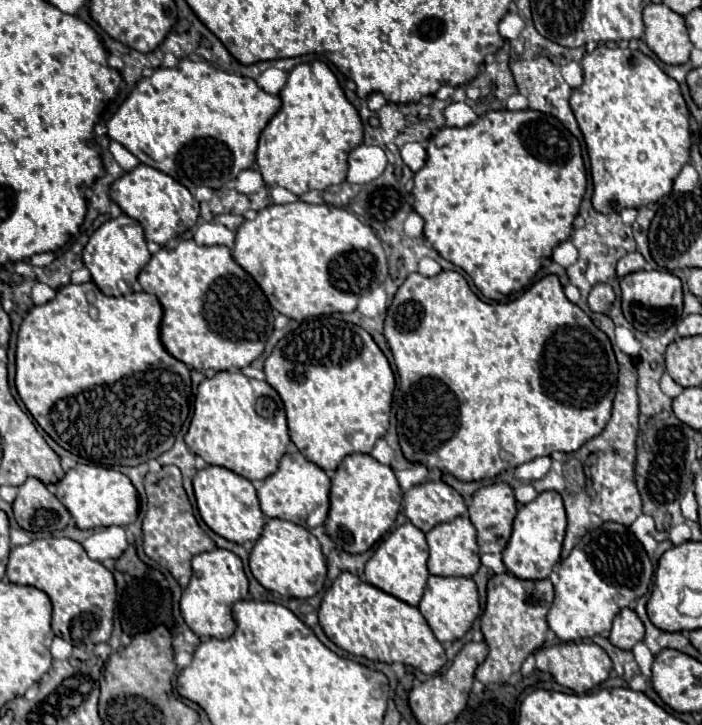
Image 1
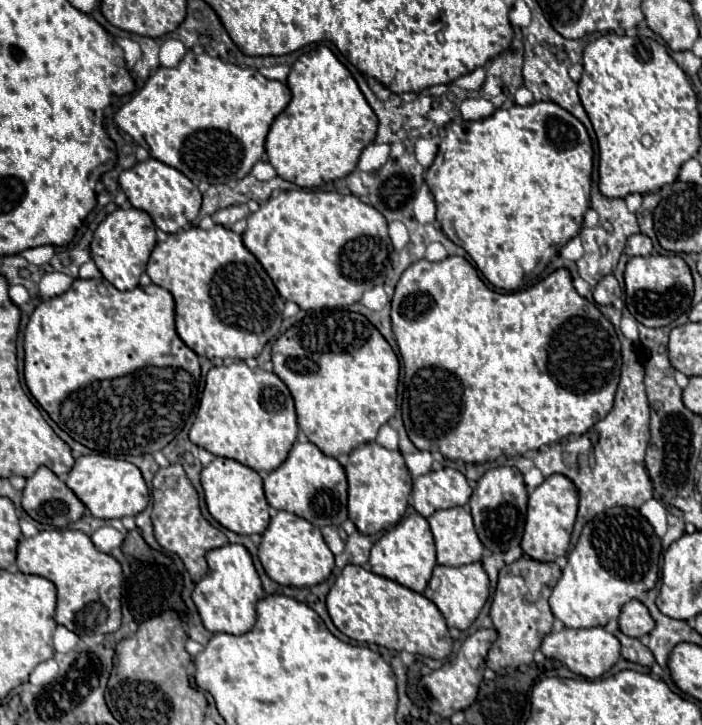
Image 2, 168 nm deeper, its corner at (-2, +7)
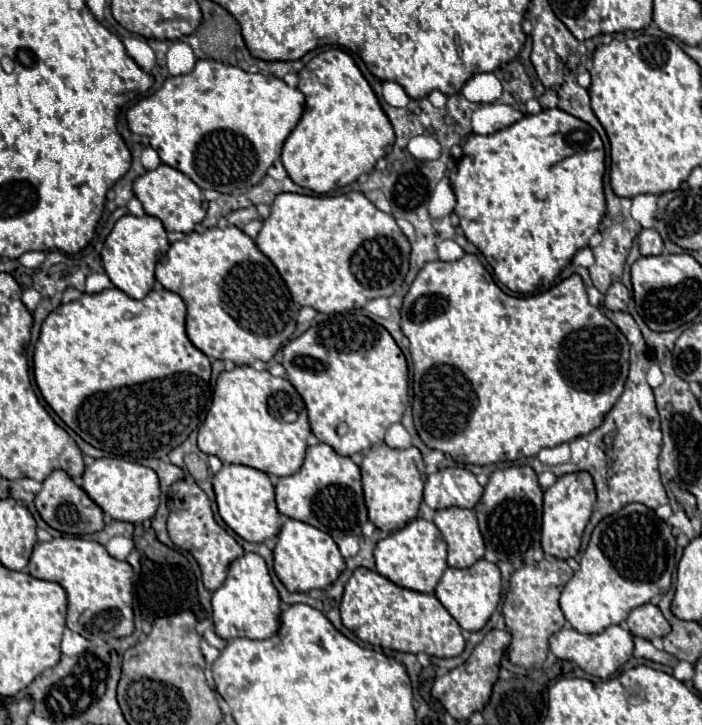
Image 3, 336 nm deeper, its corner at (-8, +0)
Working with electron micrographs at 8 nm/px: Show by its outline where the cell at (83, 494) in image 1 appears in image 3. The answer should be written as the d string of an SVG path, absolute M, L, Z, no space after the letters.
M117 456L99 458L91 466L87 466L81 488L89 494L89 498L95 504L101 506L101 510L105 514L109 514L115 520L123 520L123 522L131 522L131 524L153 518L159 508L159 498L161 498L159 478L157 478L155 470L135 464L130 460L117 458Z

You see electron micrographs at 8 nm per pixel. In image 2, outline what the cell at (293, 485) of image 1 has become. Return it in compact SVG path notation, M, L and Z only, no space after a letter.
M295 443L287 459L275 471L263 477L263 489L273 509L295 513L309 523L341 525L347 519L347 479L337 459L323 455L313 443Z

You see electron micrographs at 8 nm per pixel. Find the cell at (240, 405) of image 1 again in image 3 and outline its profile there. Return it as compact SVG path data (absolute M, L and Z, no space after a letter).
M237 366L231 372L219 374L213 402L199 430L197 442L199 442L201 452L213 454L221 458L221 462L245 464L269 476L291 476L301 468L305 460L309 436L311 436L311 426L307 420L305 402L287 378L275 378L267 370L255 370L253 366Z

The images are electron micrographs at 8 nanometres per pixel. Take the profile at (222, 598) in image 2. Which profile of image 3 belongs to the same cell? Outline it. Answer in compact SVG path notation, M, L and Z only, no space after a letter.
M243 554L229 566L229 576L221 588L213 592L213 622L217 636L225 640L233 638L271 638L281 626L281 598L269 576L267 564L259 554Z

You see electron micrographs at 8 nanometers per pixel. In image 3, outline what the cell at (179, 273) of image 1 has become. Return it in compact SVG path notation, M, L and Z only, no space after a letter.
M215 226L201 234L187 232L181 240L173 242L169 252L159 260L155 276L167 290L179 294L185 300L187 336L209 358L233 360L237 366L253 366L257 360L269 362L295 332L299 306L293 302L285 280L277 272L275 264L255 246L253 238L249 238L237 226Z

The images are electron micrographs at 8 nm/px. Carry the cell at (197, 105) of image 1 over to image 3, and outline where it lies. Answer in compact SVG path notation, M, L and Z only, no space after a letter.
M197 60L189 74L167 78L155 94L131 106L127 112L127 124L129 130L139 134L141 142L153 148L165 164L187 174L199 188L215 188L223 194L241 194L259 184L267 174L267 168L279 160L283 142L297 126L303 110L305 96L273 74L251 74L217 60Z

